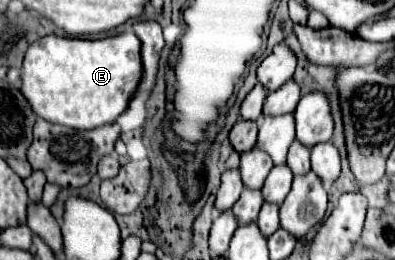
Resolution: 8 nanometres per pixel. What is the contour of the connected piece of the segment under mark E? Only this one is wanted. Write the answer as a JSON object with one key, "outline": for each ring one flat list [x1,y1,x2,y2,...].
{"outline":[[135,33,103,39,47,35,27,49,21,93,41,119,87,131,109,125,127,111,141,77,141,41]]}

